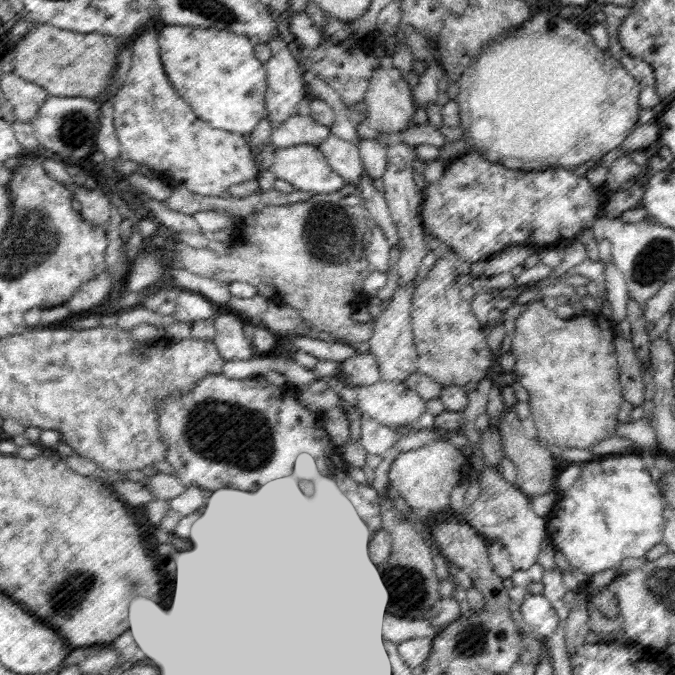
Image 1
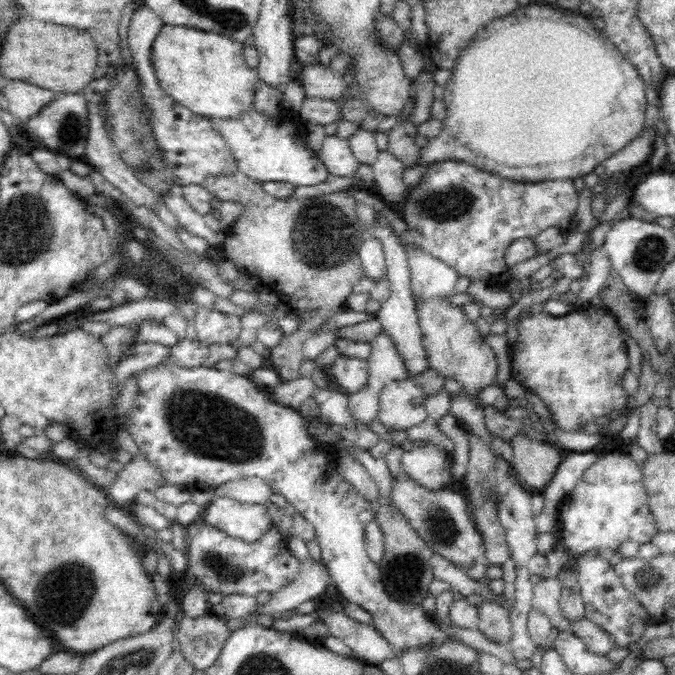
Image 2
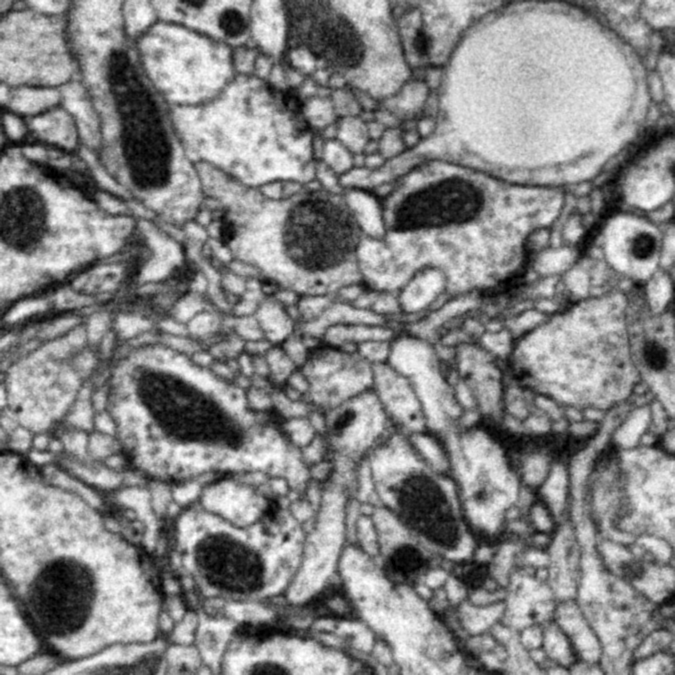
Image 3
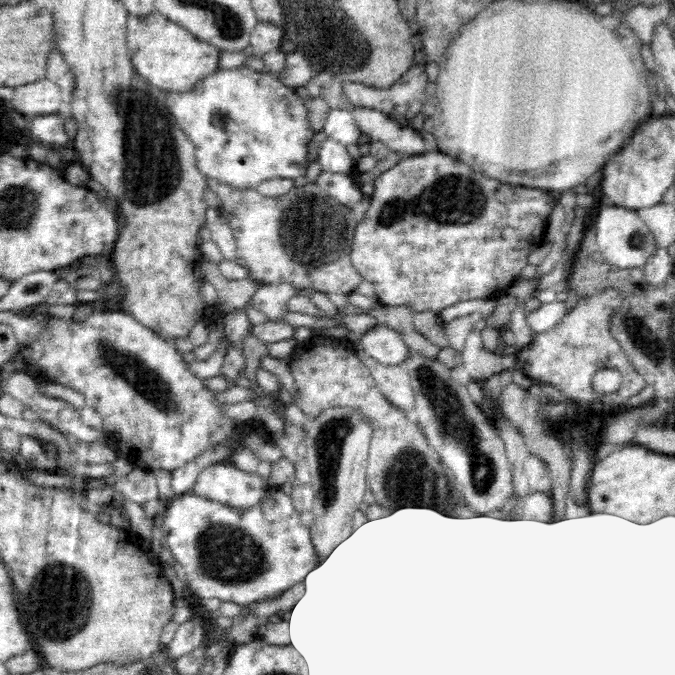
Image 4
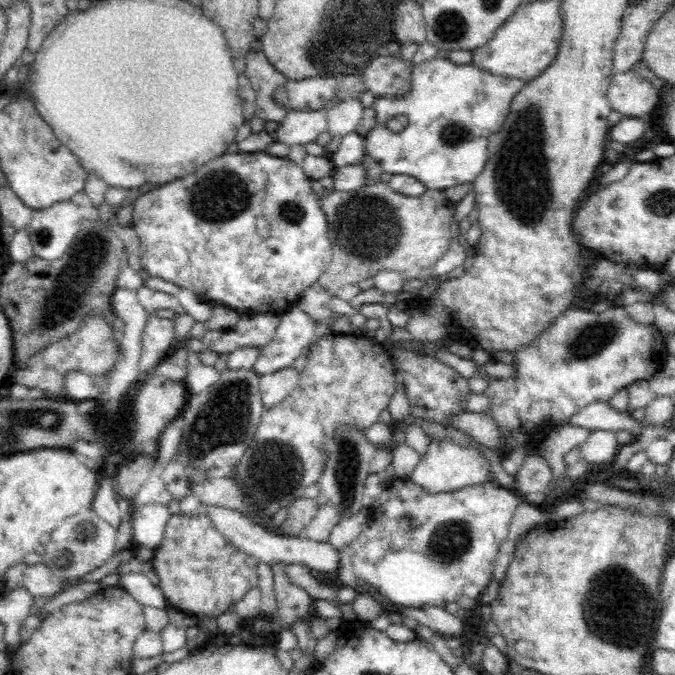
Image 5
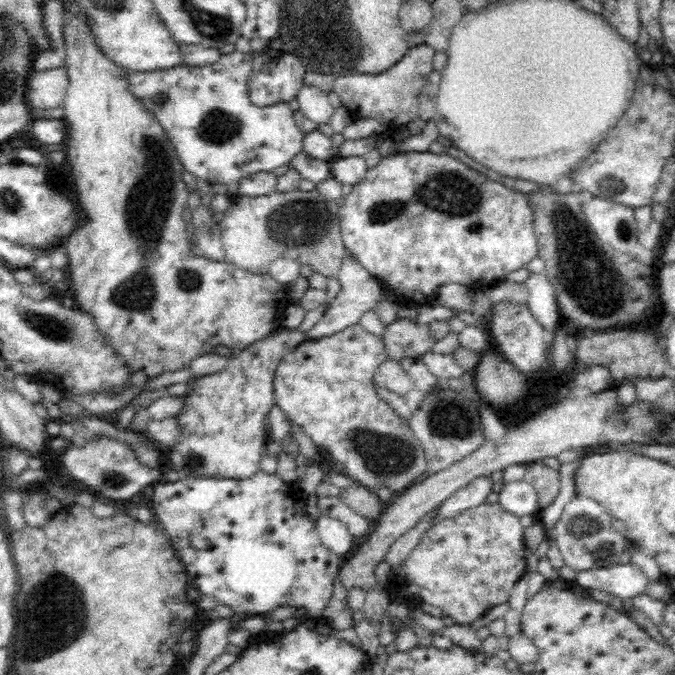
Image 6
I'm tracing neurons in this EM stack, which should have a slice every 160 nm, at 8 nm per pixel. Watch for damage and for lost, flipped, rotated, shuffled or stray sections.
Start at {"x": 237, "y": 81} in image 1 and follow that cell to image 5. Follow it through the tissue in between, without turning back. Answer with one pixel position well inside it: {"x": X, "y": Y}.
{"x": 525, "y": 45}

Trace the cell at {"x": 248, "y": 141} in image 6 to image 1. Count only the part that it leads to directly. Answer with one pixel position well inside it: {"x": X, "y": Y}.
{"x": 303, "y": 165}

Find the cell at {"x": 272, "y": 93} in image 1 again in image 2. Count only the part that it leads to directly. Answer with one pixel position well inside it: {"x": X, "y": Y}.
{"x": 273, "y": 37}

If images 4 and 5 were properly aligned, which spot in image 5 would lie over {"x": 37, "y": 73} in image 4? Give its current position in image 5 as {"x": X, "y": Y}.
{"x": 637, "y": 73}

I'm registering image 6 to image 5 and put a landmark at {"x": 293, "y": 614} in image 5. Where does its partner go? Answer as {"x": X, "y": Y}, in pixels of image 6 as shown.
{"x": 381, "y": 614}

